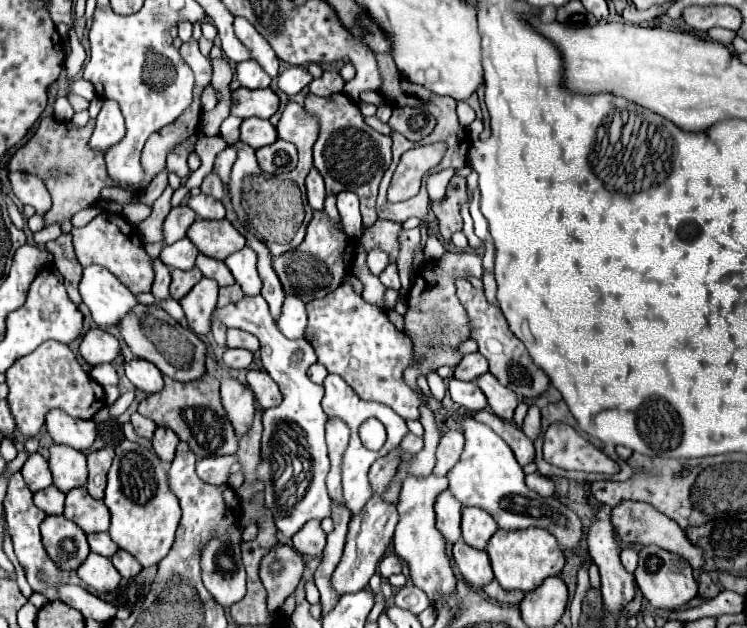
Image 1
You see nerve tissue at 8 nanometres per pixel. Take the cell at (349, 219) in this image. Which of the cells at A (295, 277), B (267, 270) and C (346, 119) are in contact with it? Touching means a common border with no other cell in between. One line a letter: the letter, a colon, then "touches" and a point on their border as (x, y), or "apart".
A: touches (347, 235)
B: apart
C: touches (345, 189)

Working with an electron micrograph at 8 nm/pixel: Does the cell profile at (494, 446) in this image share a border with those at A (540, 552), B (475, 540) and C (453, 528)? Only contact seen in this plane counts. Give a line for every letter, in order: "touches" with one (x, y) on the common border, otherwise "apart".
A: touches (536, 526)
B: touches (484, 510)
C: touches (455, 497)

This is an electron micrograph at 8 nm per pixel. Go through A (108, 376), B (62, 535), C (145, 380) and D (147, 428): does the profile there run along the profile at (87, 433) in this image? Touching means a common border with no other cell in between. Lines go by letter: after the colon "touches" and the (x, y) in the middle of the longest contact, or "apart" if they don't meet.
A: apart
B: apart
C: apart
D: apart

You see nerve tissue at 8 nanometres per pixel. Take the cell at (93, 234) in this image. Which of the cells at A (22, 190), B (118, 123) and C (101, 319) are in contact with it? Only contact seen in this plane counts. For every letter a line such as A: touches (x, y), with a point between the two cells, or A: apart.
A: apart
B: apart
C: touches (112, 274)

